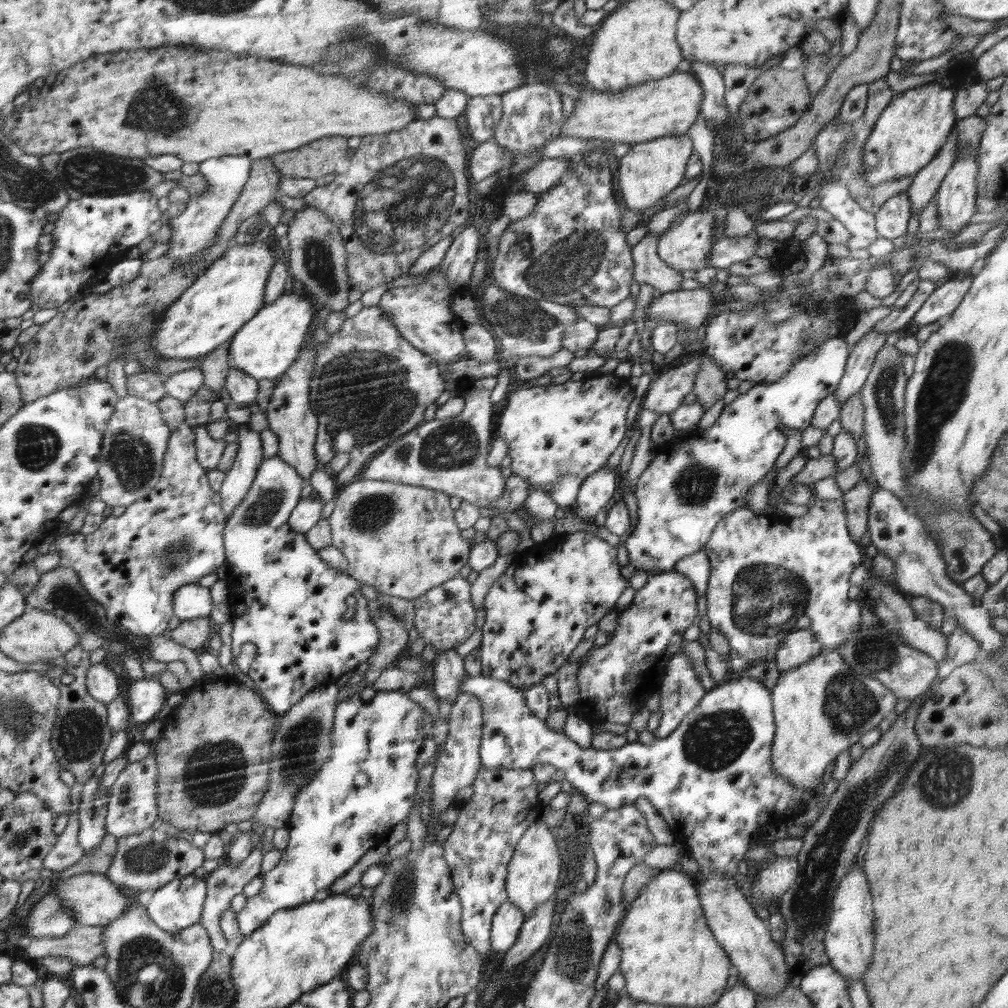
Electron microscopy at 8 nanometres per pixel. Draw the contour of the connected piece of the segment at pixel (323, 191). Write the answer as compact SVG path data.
M438 116L416 119L398 132L363 136L355 149L345 173L337 174L332 183L319 183L303 198L308 206L325 212L338 225L348 259L349 288L365 293L406 275L425 250L471 220L468 208L470 182L466 174L466 150L460 142L460 130L454 120Z

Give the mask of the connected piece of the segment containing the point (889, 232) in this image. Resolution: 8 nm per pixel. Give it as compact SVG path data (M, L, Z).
M907 191L893 196L875 212L877 235L882 238L896 238L904 235L911 215L911 202Z

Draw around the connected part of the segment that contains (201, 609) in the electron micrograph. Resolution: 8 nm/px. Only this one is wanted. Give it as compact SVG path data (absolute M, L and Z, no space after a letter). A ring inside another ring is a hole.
M199 583L183 586L174 597L174 610L182 621L209 618L216 608L211 587Z

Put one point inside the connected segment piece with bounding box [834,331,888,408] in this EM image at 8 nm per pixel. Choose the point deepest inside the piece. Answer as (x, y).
(859, 364)

